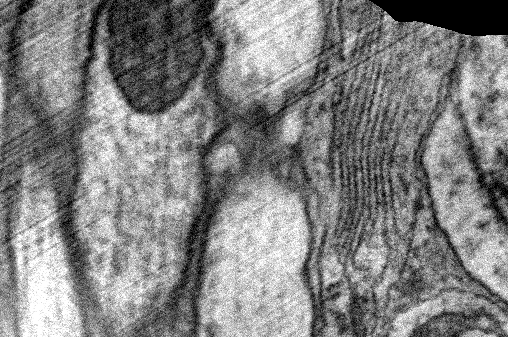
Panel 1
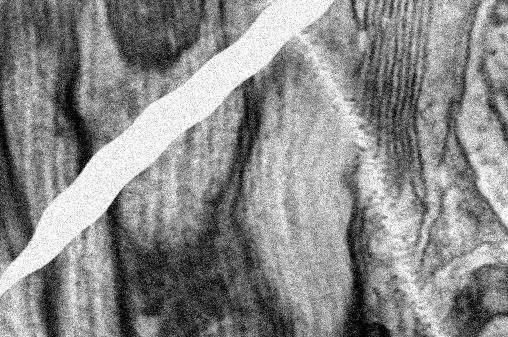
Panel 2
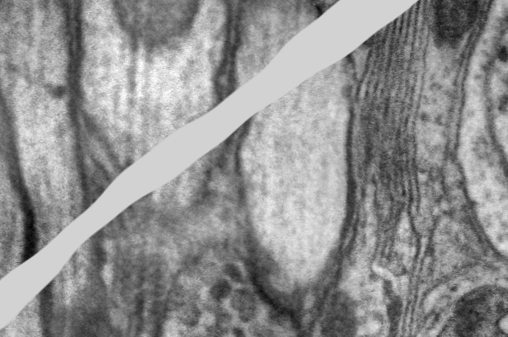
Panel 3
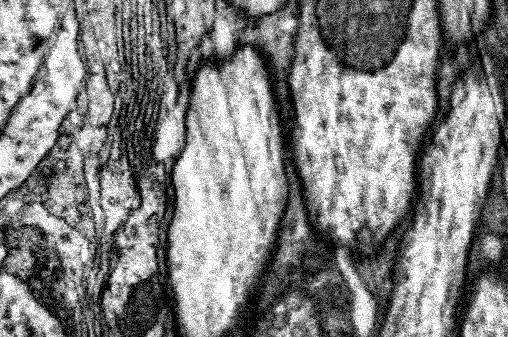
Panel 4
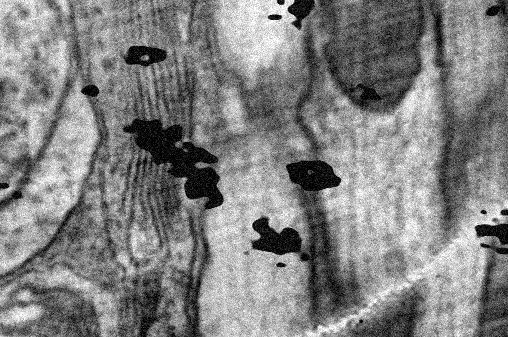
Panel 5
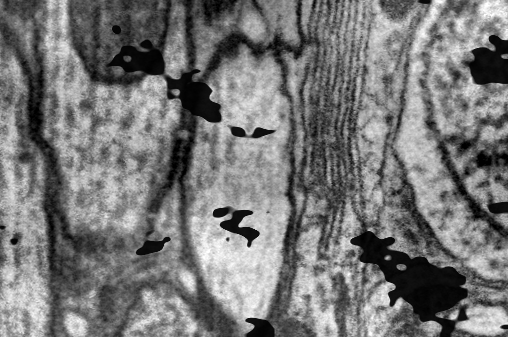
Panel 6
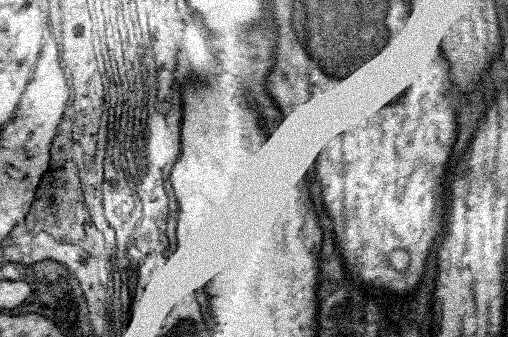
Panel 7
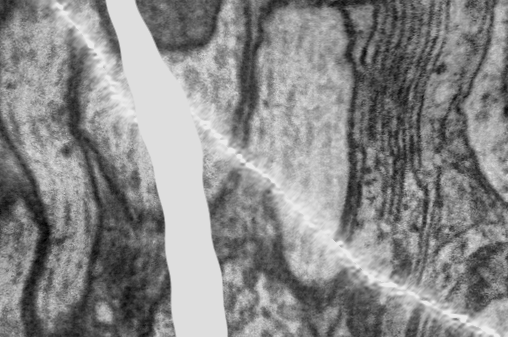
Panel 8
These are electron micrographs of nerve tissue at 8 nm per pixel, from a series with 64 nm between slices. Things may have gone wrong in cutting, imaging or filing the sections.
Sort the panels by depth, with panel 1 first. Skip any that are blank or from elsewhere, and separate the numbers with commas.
1, 5, 7, 4, 2, 6, 8, 3

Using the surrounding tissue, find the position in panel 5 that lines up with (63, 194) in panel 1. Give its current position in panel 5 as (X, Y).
(455, 201)

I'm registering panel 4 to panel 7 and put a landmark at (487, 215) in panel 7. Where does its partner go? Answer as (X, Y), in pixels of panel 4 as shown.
(461, 207)

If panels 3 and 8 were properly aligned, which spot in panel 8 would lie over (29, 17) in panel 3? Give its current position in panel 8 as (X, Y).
(33, 31)

